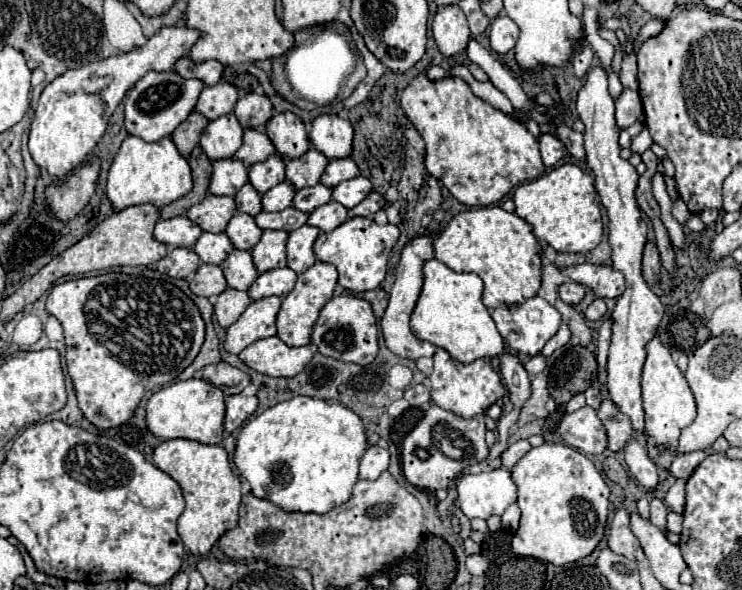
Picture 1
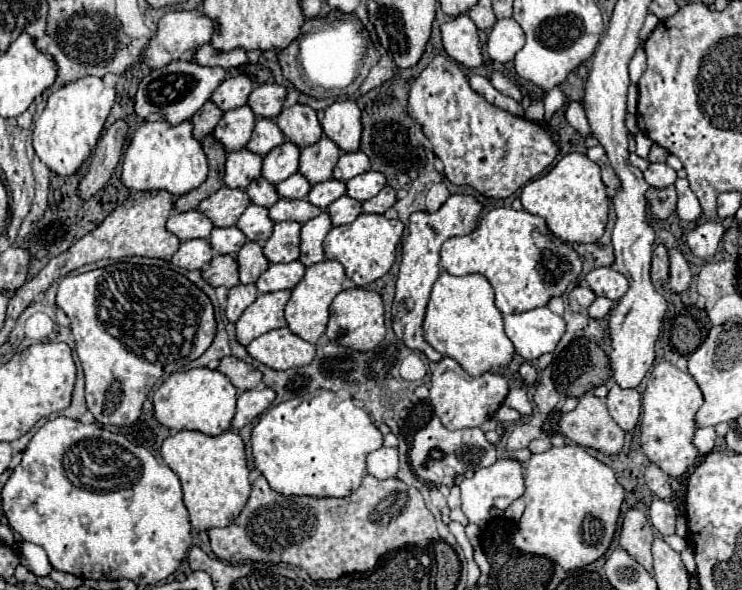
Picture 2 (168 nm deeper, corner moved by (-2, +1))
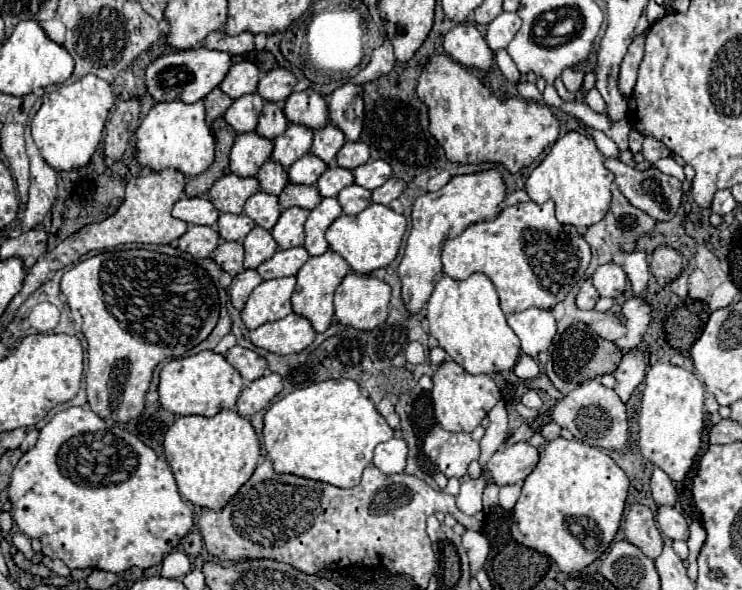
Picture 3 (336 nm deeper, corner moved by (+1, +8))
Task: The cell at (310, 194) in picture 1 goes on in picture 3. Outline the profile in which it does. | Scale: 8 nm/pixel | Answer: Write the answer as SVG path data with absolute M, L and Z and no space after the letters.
M330 166L328 172L324 172L320 176L320 180L316 182L316 188L322 196L338 196L338 192L350 184L354 184L352 170L346 170L340 166Z

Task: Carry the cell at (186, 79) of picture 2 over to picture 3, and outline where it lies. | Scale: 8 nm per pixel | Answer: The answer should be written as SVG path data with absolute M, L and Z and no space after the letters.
M194 46L188 50L174 50L170 54L160 56L152 62L146 70L146 86L154 100L168 102L168 100L184 100L188 104L204 98L210 90L220 86L224 76L232 66L232 58L228 52L208 50L204 46Z

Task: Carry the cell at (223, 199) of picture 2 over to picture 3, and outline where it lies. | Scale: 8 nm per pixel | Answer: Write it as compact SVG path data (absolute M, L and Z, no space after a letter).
M236 174L222 176L206 194L206 198L220 210L230 214L240 214L246 200L260 190L260 182L254 176L240 178Z

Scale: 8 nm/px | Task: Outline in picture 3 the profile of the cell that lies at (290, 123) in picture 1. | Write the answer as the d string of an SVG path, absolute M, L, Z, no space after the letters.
M314 90L292 92L284 102L284 114L294 124L304 124L312 130L324 128L328 124L328 104L322 94Z

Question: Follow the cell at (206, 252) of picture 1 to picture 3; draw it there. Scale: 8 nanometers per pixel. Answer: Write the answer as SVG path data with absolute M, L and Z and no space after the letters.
M222 214L218 218L218 232L224 240L244 240L246 234L254 228L254 220L250 220L246 214Z

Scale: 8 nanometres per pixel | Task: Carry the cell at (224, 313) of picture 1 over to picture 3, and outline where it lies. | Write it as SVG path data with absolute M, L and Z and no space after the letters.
M242 270L230 286L230 300L236 310L242 310L250 292L262 282L262 276L256 270Z

